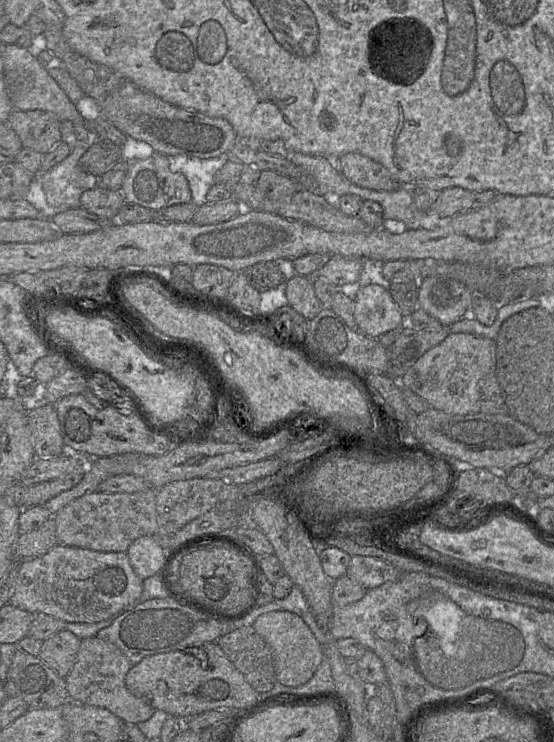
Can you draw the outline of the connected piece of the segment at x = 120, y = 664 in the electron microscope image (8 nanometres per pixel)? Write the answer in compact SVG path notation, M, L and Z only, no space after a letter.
M96 636L82 639L73 668L64 678L70 701L105 708L124 723L138 725L147 721L155 709L144 699L133 695L125 685L125 677L131 666L115 645Z

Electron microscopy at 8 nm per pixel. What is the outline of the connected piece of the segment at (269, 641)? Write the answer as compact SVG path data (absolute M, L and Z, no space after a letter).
M271 611L260 615L252 627L271 650L277 682L295 687L312 678L323 660L323 646L301 617L289 611Z

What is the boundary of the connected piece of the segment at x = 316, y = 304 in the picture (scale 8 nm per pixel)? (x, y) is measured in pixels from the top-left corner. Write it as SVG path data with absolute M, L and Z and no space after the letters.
M293 275L284 282L288 304L306 320L313 319L322 310L322 305L315 295L312 278Z

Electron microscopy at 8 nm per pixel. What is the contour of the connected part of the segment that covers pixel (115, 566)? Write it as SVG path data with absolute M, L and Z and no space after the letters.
M57 543L46 554L21 561L9 603L32 614L44 613L69 623L95 623L115 618L139 604L143 580L133 571L126 552L99 552Z

